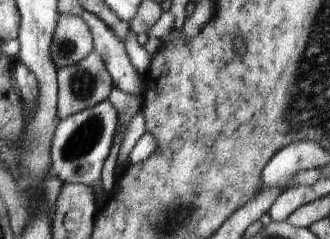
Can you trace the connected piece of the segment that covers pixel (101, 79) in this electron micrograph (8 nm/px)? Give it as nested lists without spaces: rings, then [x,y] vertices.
[[[95,51],[79,64],[59,69],[57,79],[60,120],[108,100],[114,86],[104,61]]]

